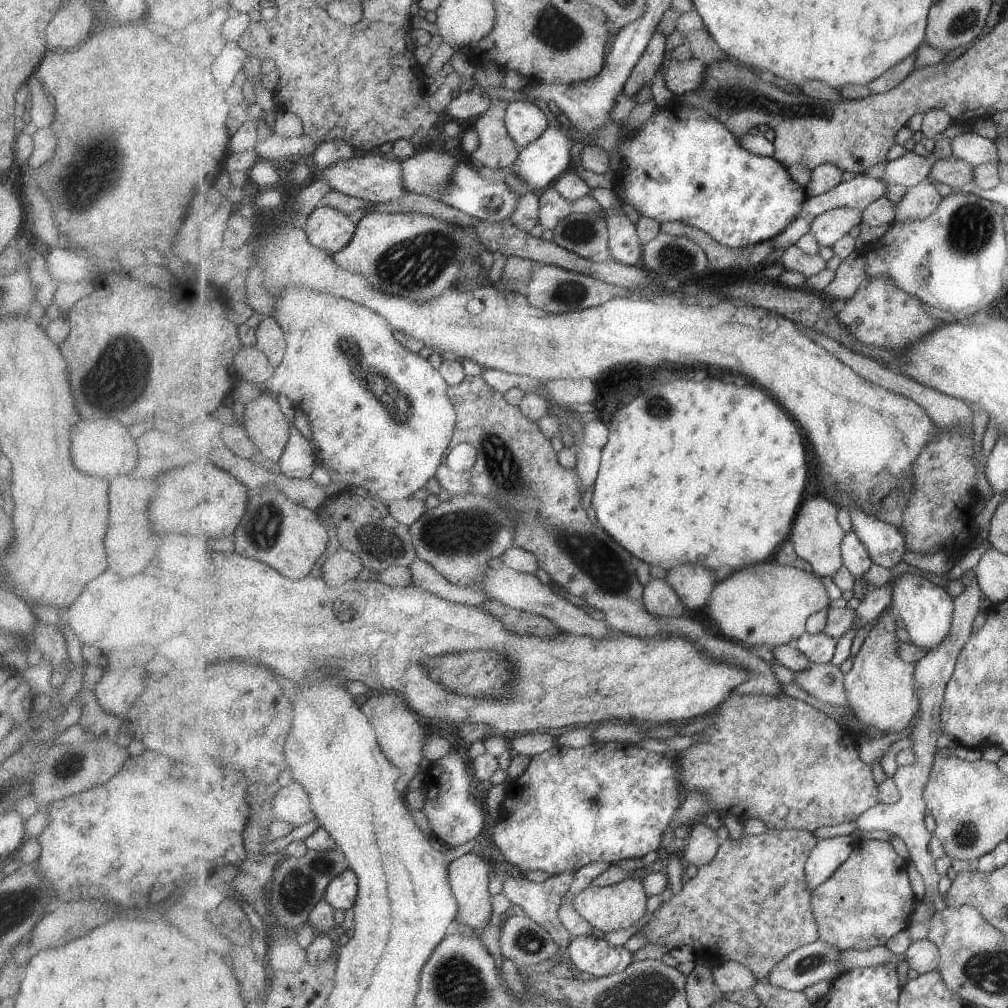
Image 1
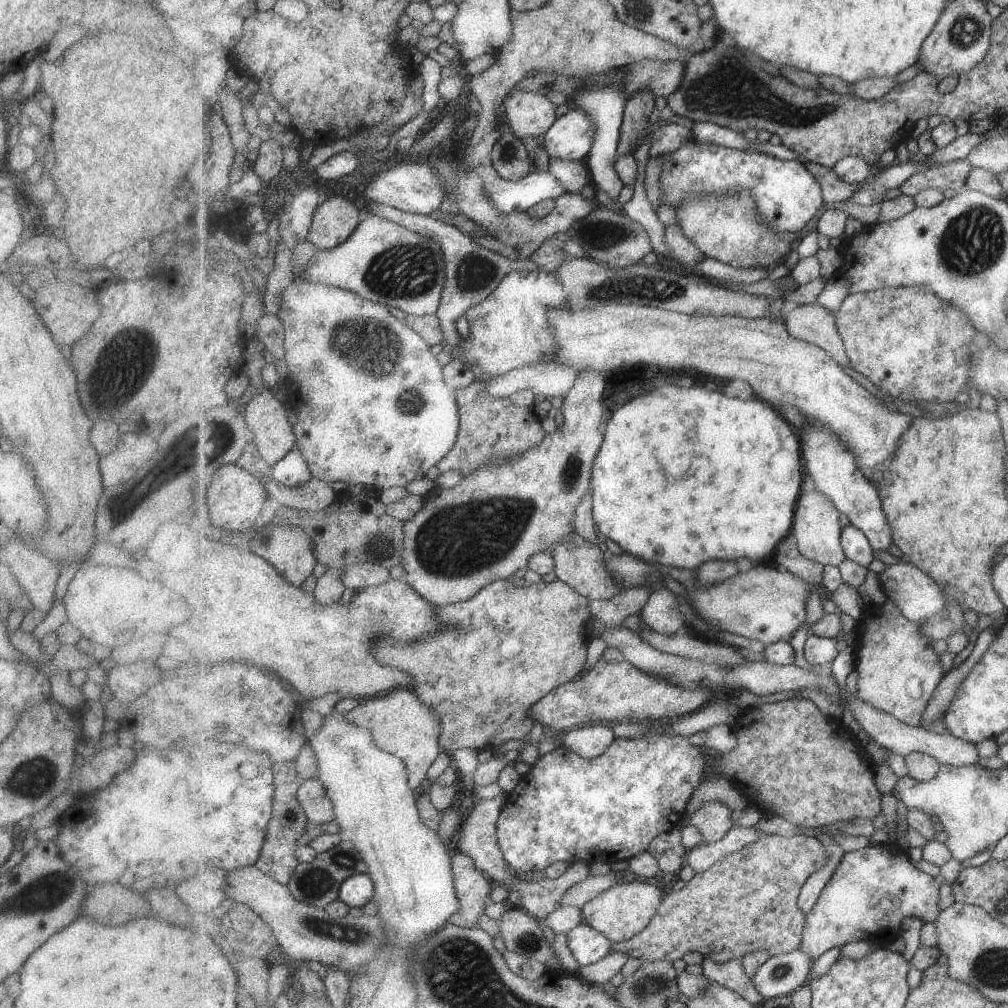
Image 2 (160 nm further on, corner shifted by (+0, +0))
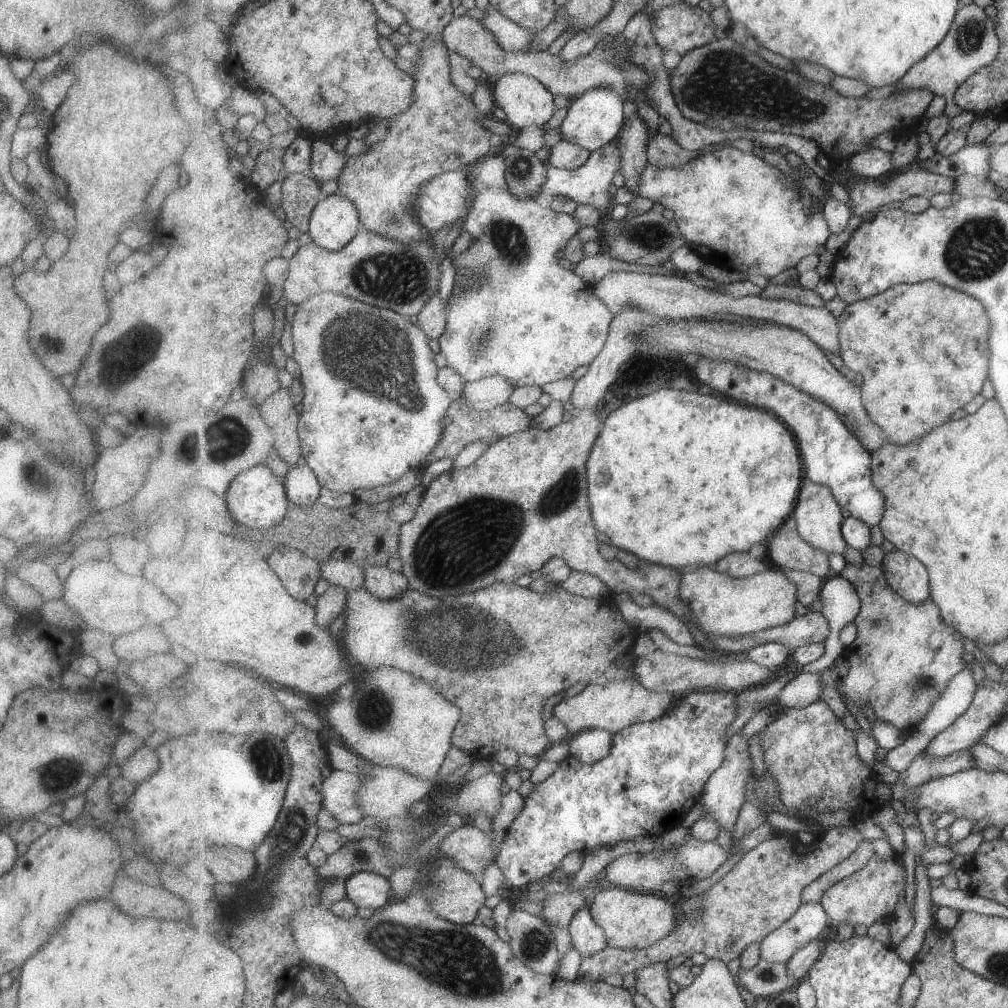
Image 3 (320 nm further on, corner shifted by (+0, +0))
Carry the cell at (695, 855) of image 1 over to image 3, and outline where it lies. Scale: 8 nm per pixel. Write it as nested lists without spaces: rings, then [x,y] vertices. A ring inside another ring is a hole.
[[[741,732],[735,734],[735,736],[732,738],[731,742],[728,744],[728,750],[726,751],[726,759],[724,760],[724,763],[712,774],[712,778],[708,780],[708,784],[705,787],[704,794],[701,795],[701,798],[699,802],[701,802],[701,805],[704,806],[706,809],[706,812],[701,818],[703,818],[705,815],[713,815],[719,823],[719,826],[721,828],[731,828],[731,832],[734,831],[734,828],[736,827],[736,822],[738,821],[741,809],[744,807],[745,802],[745,796],[747,796],[747,780],[752,777],[753,774],[753,760],[751,760],[751,752],[749,752],[749,742],[747,742],[747,739],[743,738],[741,736]]]

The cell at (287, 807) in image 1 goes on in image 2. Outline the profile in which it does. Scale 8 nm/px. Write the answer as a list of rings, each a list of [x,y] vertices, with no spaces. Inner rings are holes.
[[[316,777],[307,779],[298,791],[298,799],[311,823],[335,822],[336,812],[326,784]]]

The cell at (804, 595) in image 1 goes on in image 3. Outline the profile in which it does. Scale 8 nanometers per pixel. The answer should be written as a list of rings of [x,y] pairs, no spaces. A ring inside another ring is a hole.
[[[707,565],[690,568],[681,576],[679,598],[690,606],[705,634],[711,632],[720,637],[742,637],[786,625],[796,617],[795,604],[799,601],[797,585],[781,569],[769,568],[750,577],[737,578],[711,570]]]

